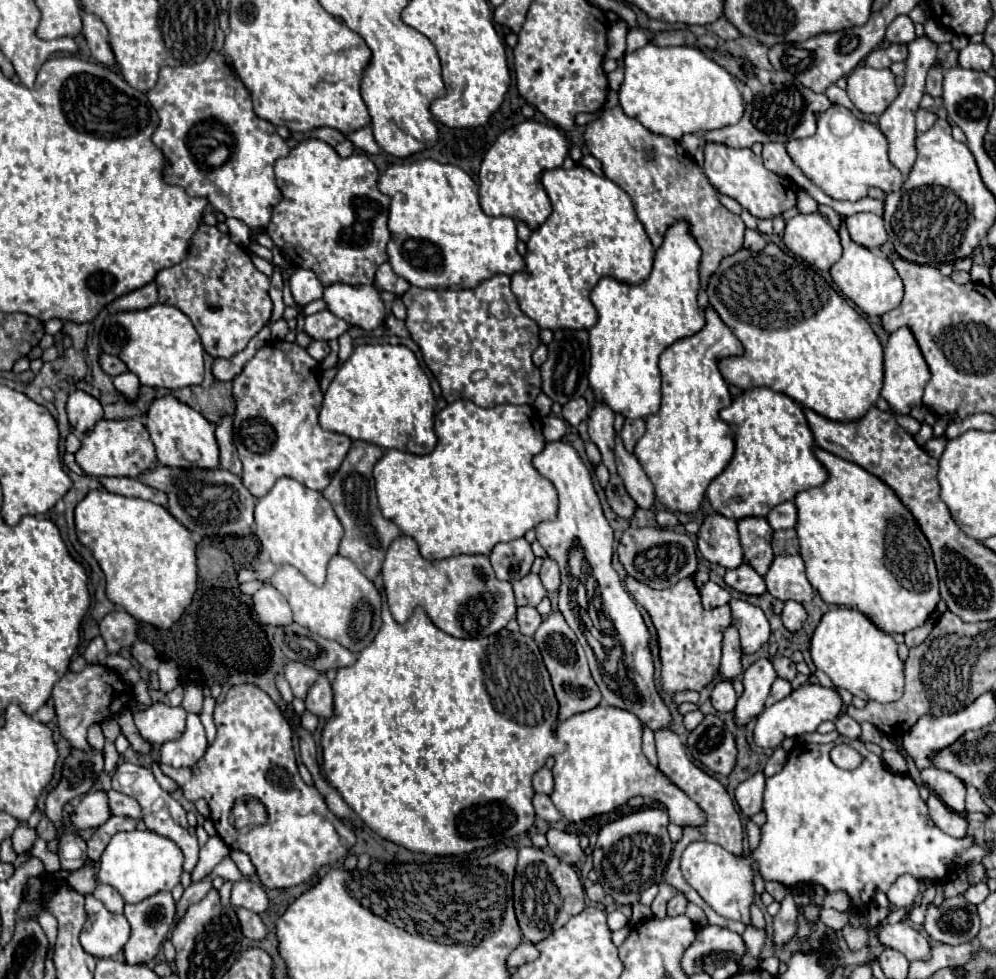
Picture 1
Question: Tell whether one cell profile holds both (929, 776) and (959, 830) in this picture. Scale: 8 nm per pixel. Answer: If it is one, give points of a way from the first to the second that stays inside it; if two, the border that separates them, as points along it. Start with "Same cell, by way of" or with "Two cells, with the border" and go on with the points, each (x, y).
Two cells, with the border (932, 793), (935, 793), (944, 802), (944, 805), (947, 805), (951, 810), (954, 810), (955, 812), (957, 812), (957, 814), (965, 815)

